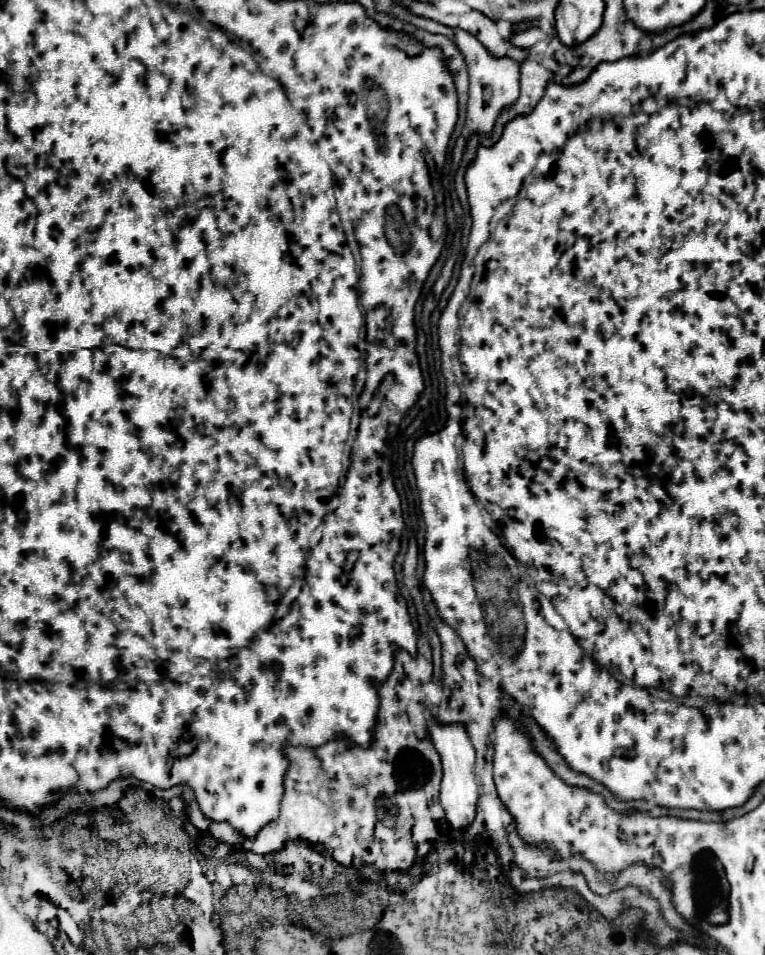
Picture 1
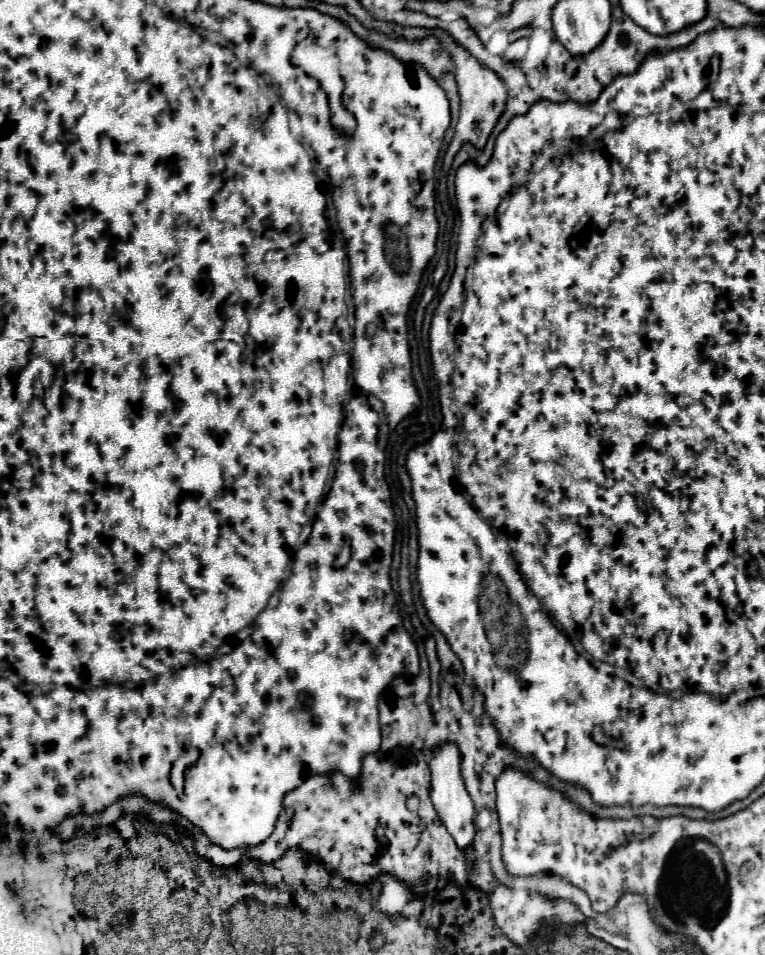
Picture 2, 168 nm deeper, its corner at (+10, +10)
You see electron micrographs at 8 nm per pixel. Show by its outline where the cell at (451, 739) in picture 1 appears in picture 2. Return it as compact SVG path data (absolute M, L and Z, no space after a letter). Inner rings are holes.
M441 745L441 749L431 751L429 759L431 769L431 801L439 813L441 823L447 827L447 831L453 835L459 849L465 849L473 843L473 801L465 789L463 777L461 777L461 757L457 753L457 745Z

